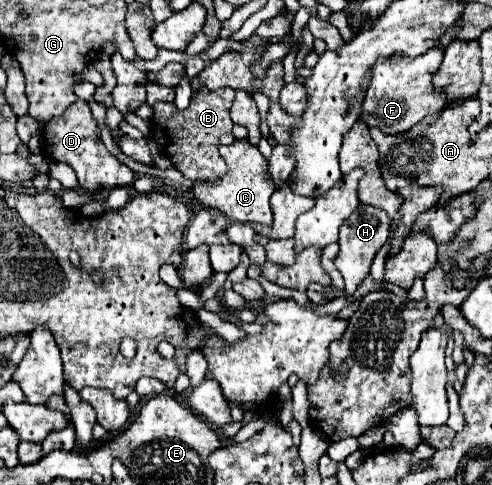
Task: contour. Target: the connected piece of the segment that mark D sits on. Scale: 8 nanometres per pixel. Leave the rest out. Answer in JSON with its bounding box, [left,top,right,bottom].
[44,100,134,194]

